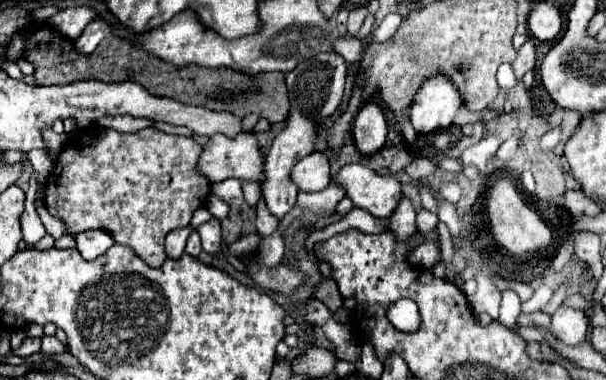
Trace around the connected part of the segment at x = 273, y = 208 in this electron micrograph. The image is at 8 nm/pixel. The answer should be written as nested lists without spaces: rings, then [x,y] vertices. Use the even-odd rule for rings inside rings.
[[[320,53],[314,59],[300,63],[294,71],[286,73],[286,85],[288,85],[290,105],[292,105],[290,117],[286,129],[274,139],[272,149],[266,155],[266,163],[264,163],[264,171],[266,171],[264,199],[270,213],[278,219],[282,219],[296,203],[298,189],[290,179],[292,165],[296,165],[296,161],[312,153],[312,143],[318,125],[326,117],[330,117],[342,103],[344,81],[346,81],[346,61],[338,53]]]

